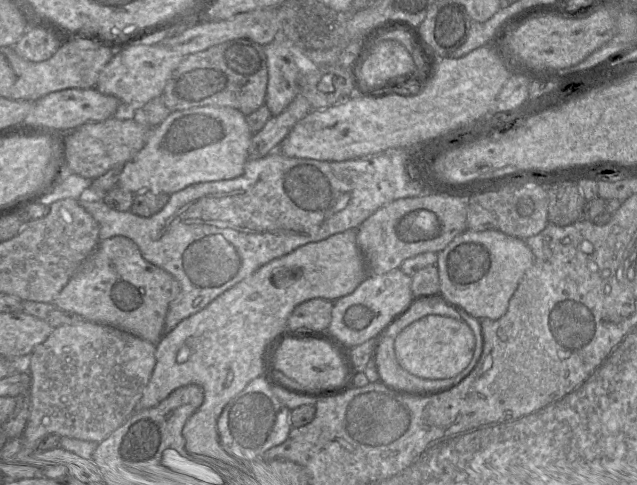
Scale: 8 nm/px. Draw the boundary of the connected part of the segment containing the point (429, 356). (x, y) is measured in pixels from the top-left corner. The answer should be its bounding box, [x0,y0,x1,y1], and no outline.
[395,314,485,378]

